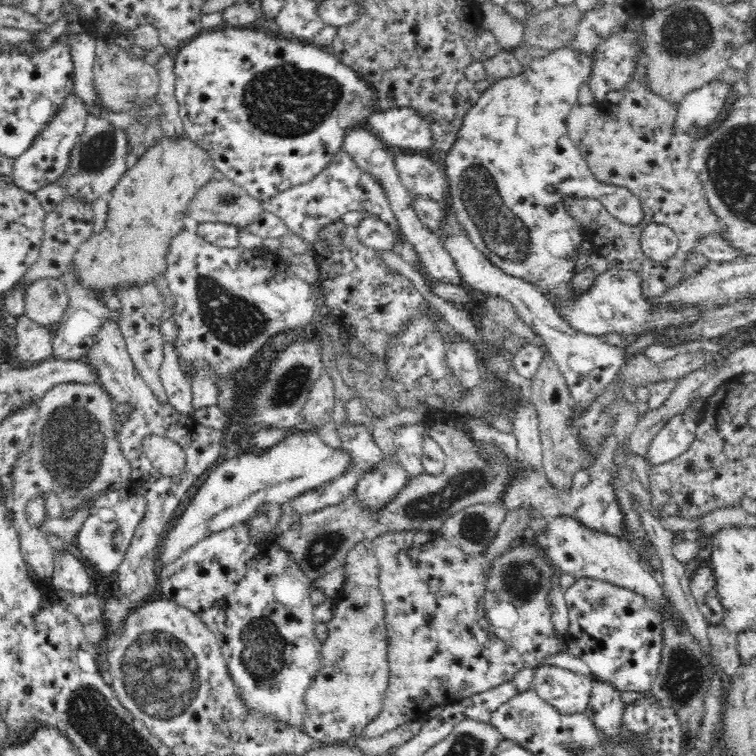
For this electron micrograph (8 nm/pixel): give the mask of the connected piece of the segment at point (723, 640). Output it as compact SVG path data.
M723 624L709 625L708 640L714 650L716 664L724 674L734 677L738 674L742 660L737 649L737 633L729 631Z

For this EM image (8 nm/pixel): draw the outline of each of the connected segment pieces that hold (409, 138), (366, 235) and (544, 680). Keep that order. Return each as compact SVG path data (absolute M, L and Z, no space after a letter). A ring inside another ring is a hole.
M409 106L371 113L366 125L385 144L419 151L433 146L430 125L415 108Z
M366 216L358 225L358 237L369 248L392 251L399 241L399 235L394 233L390 224L386 224L376 216Z
M548 664L535 669L532 688L564 714L584 713L591 697L591 675Z

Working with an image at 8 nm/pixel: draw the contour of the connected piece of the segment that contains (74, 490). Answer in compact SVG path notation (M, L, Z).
M63 383L48 390L40 398L38 405L39 416L32 426L29 445L20 450L18 462L8 474L12 477L9 503L15 520L20 518L20 512L28 502L36 497L47 498L54 494L60 504L67 508L63 513L63 517L67 517L74 516L73 511L80 507L93 504L100 494L130 488L132 465L121 449L115 403L104 387L99 383Z

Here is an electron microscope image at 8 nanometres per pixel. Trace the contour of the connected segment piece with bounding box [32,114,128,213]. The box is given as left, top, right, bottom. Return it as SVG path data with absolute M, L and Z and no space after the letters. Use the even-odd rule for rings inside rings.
M87 116L87 123L82 138L72 149L68 168L53 183L42 189L32 192L32 195L40 201L40 205L47 213L54 210L55 205L60 204L64 194L73 194L87 201L100 198L104 192L114 190L126 169L126 133L114 129L106 119L102 117Z

